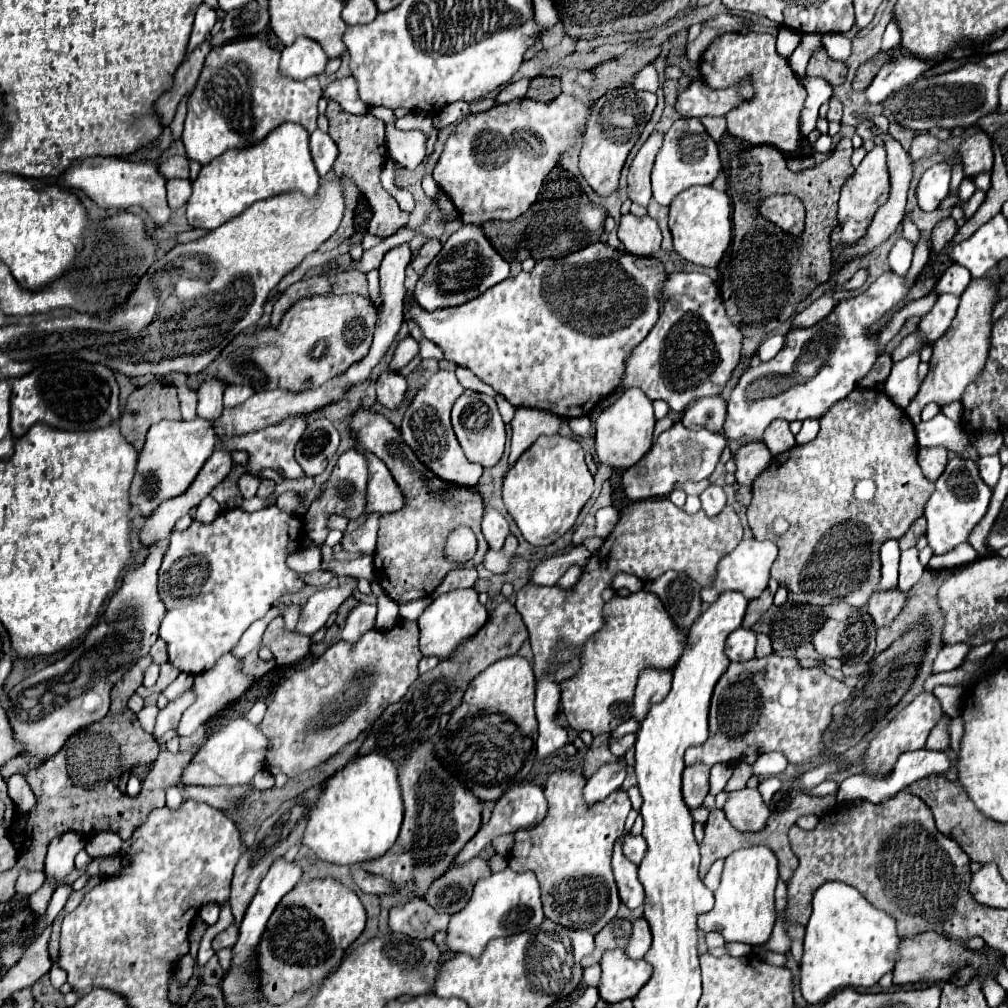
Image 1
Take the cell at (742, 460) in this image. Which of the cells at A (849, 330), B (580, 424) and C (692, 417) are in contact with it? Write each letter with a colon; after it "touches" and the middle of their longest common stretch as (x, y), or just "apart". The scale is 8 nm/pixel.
A: touches (755, 441)
B: apart
C: apart

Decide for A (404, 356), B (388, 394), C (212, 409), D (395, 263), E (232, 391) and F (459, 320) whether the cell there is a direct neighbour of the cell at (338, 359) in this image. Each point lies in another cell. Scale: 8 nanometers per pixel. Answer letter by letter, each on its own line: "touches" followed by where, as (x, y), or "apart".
A: apart
B: apart
C: touches (217, 380)
D: touches (369, 345)
E: touches (243, 384)
F: apart

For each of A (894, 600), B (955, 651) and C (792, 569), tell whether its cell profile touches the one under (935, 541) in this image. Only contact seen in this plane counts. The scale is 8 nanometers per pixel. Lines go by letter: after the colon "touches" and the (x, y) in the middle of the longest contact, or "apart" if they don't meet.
A: apart
B: apart
C: touches (928, 498)

